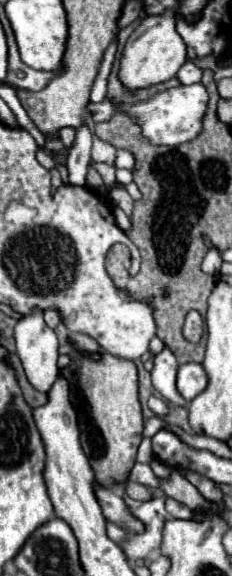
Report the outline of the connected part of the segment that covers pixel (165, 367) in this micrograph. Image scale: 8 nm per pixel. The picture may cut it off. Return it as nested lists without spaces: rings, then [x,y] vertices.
[[[164,348],[158,356],[154,356],[152,384],[162,394],[164,400],[176,406],[188,406],[188,402],[176,390],[176,370],[178,370],[176,356],[168,348]]]

